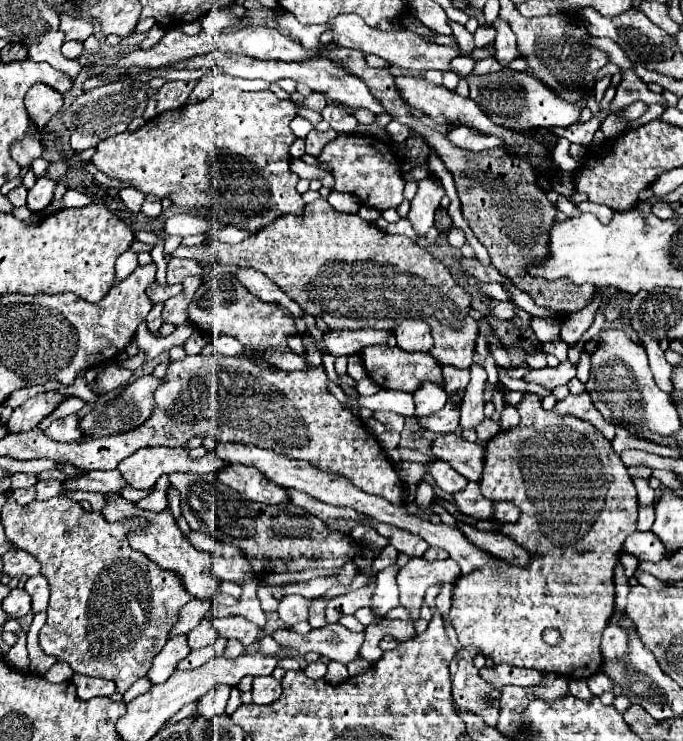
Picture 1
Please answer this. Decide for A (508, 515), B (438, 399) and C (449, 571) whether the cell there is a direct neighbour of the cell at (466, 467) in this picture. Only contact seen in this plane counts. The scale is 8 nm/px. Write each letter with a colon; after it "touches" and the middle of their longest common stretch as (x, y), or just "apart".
A: apart
B: apart
C: apart

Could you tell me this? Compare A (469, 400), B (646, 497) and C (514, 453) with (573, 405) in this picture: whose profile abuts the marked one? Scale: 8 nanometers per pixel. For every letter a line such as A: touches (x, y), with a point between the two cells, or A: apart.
A: apart
B: apart
C: touches (583, 420)

